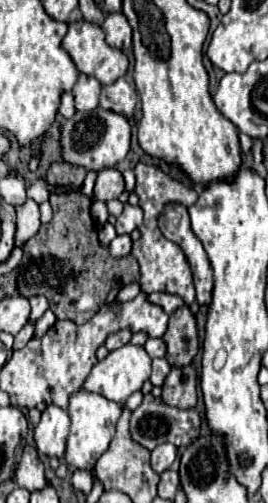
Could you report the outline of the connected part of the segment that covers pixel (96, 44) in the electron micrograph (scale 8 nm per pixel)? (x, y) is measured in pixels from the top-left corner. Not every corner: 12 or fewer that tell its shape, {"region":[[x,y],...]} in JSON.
{"region":[[69,25],[63,49],[79,73],[103,85],[121,79],[127,55],[99,25]]}

